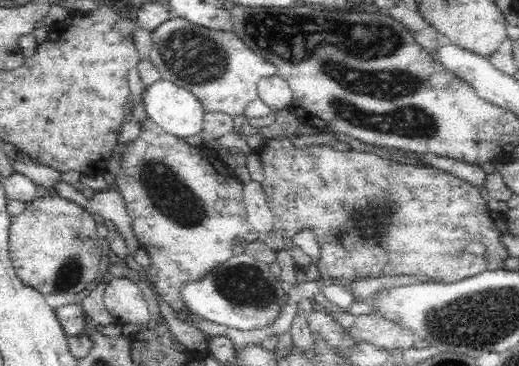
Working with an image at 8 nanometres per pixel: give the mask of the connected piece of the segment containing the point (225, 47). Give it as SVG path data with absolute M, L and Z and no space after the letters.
M169 18L152 31L150 60L157 66L161 78L174 85L190 90L201 103L205 112L222 112L235 118L258 99L258 82L265 77L277 74L277 66L247 47L234 31L207 29L183 18Z

